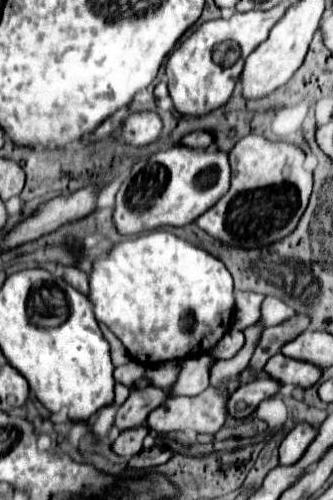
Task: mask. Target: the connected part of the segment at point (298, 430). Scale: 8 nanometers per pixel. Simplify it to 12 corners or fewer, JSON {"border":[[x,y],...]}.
{"border":[[297,424],[279,446],[279,464],[293,466],[317,436],[309,424]]}

